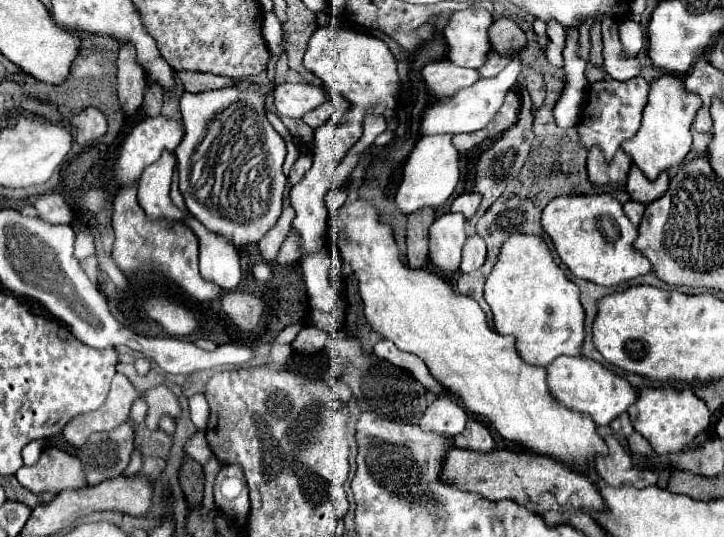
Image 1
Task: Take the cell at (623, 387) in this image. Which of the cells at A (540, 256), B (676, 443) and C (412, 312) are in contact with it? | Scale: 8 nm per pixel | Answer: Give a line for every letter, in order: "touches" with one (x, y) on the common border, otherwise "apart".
A: touches (563, 355)
B: touches (634, 402)
C: touches (564, 404)

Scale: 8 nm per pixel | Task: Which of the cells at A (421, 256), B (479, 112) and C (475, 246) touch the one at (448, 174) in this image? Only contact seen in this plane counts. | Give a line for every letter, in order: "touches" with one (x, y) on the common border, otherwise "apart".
A: touches (421, 208)
B: touches (436, 134)
C: apart

